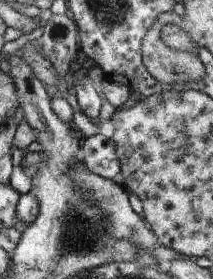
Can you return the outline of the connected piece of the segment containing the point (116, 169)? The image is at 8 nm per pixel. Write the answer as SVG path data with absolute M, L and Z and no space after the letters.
M102 134L85 137L81 159L85 167L99 177L111 179L120 172L120 165L114 150L114 143Z

